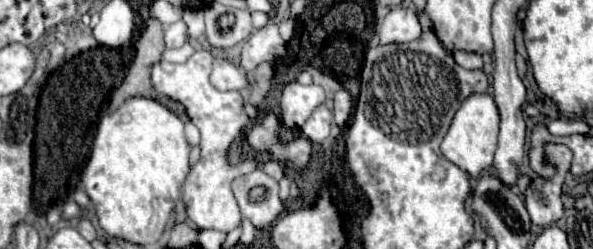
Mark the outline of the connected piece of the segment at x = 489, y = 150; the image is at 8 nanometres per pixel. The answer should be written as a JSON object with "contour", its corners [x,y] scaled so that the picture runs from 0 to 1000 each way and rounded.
{"contour":[[[796,378],[779,410],[762,506],[745,570],[745,618],[772,675],[786,683],[796,715],[806,715],[816,683],[826,683],[836,602],[836,426],[826,378]]]}

